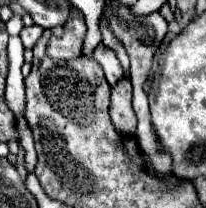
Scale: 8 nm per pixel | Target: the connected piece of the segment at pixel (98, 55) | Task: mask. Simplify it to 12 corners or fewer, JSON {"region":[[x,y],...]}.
{"region":[[99,45],[93,57],[109,85],[123,77],[121,63],[109,47]]}

